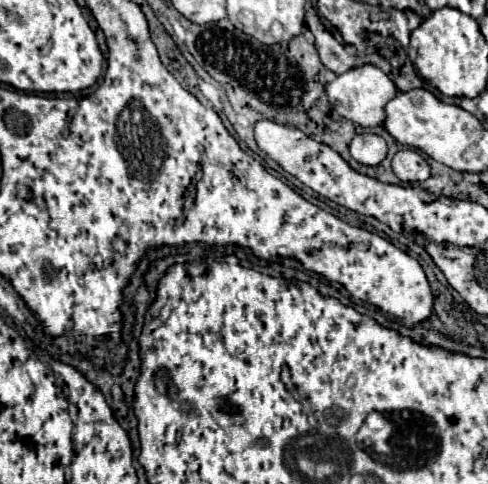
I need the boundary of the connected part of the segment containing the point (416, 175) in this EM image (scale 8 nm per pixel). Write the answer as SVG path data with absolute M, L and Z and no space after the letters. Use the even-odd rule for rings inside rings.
M400 150L392 160L392 168L402 182L422 182L430 176L428 162L414 150Z

